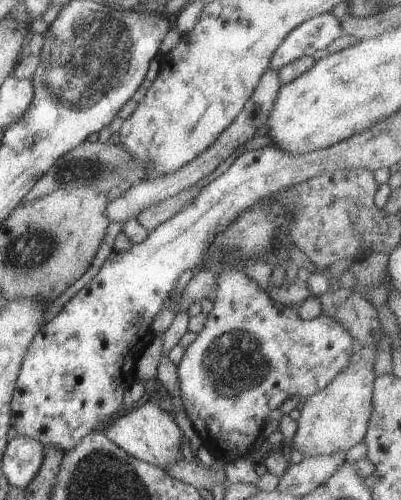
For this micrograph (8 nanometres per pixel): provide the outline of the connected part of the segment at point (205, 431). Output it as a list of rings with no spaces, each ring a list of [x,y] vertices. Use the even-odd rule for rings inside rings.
[[[226,265],[219,269],[215,288],[215,302],[205,328],[185,351],[177,364],[181,389],[181,399],[187,417],[201,437],[202,445],[217,461],[230,463],[244,458],[254,448],[254,443],[265,423],[267,416],[277,410],[293,396],[308,398],[323,390],[329,382],[341,374],[353,360],[356,340],[345,328],[321,315],[314,320],[303,320],[297,310],[271,300],[269,293],[249,278],[238,265]]]

